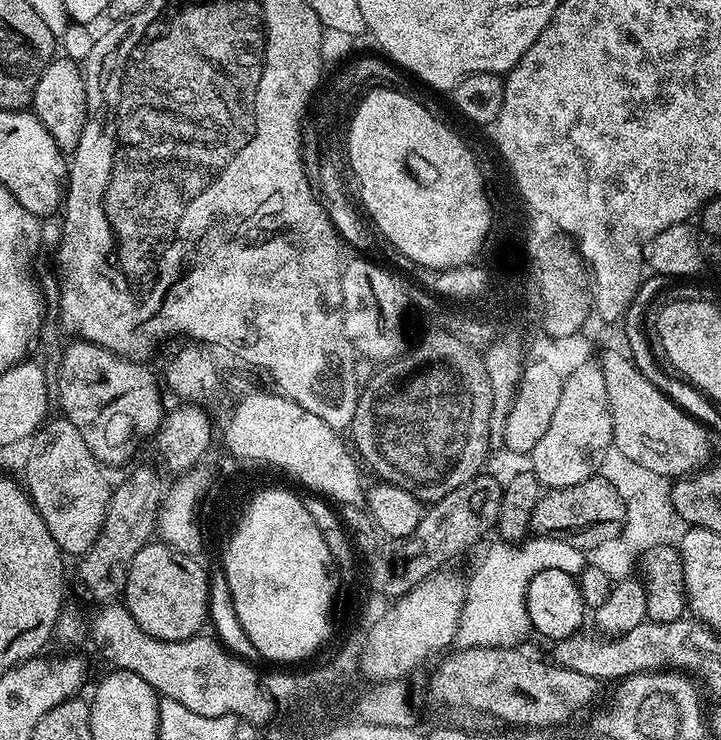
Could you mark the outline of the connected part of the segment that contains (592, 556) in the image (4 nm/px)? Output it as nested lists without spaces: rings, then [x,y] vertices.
[[[619,455],[616,460],[605,461],[601,467],[602,478],[618,492],[623,492],[626,502],[625,521],[629,524],[621,536],[620,542],[610,538],[594,545],[587,551],[587,565],[601,571],[613,582],[627,580],[633,575],[636,558],[640,559],[655,548],[675,547],[684,537],[683,527],[674,528],[678,522],[673,503],[671,501],[671,481],[662,475],[656,475],[652,470],[638,466],[625,456]]]

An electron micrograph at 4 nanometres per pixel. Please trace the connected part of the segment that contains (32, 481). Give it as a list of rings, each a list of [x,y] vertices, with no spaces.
[[[63,418],[49,419],[43,431],[35,437],[34,443],[36,445],[29,450],[28,461],[24,464],[23,487],[36,509],[42,514],[50,534],[58,542],[60,551],[69,557],[79,558],[90,550],[90,546],[94,546],[102,530],[102,522],[106,518],[108,503],[114,491],[113,485],[108,485],[108,480],[104,477],[105,469],[100,461],[94,458],[94,454],[90,454],[90,446],[86,446],[74,422]]]

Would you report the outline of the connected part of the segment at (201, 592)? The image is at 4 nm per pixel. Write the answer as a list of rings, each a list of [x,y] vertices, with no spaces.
[[[150,542],[134,554],[128,567],[128,577],[124,583],[122,603],[129,614],[146,632],[158,640],[191,640],[201,635],[200,628],[209,619],[208,614],[208,578],[209,573],[204,572],[202,565],[196,561],[195,555],[180,552],[163,542]]]

